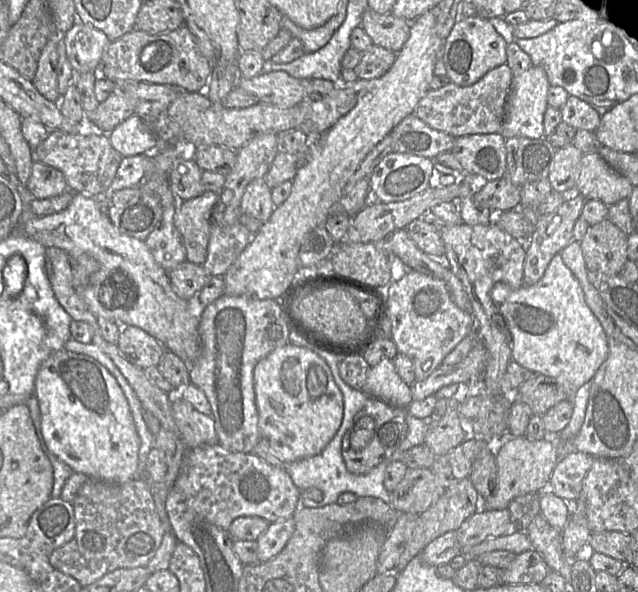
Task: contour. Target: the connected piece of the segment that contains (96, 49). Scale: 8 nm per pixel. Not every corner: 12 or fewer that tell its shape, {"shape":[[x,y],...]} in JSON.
{"shape":[[79,21],[64,34],[76,73],[99,70],[110,43]]}

